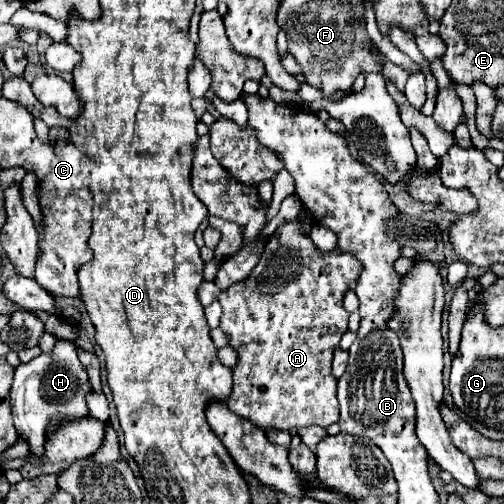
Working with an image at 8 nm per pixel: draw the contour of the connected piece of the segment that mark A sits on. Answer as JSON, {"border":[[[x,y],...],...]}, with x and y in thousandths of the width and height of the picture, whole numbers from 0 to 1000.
{"border":[[[579,437],[567,440],[563,448],[552,448],[548,460],[536,468],[536,476],[528,480],[516,520],[508,524],[508,532],[500,536],[496,552],[488,552],[484,560],[456,567],[452,579],[440,579],[433,587],[433,599],[440,603],[440,631],[437,631],[437,655],[456,671],[456,690],[472,702],[472,722],[460,730],[464,742],[464,770],[452,794],[452,810],[456,817],[472,821],[484,833],[496,833],[500,841],[508,841],[516,853],[532,853],[532,849],[548,849],[548,853],[575,853],[575,849],[599,849],[599,845],[639,845],[651,849],[659,841],[671,837],[675,821],[671,821],[671,794],[667,794],[667,750],[659,746],[659,702],[671,690],[671,679],[679,671],[679,663],[690,655],[690,619],[683,611],[683,583],[690,579],[690,563],[706,560],[714,552],[714,520],[702,508],[690,508],[690,500],[635,500],[623,480],[615,476],[615,468],[607,468],[599,460],[599,440],[595,437]]]}

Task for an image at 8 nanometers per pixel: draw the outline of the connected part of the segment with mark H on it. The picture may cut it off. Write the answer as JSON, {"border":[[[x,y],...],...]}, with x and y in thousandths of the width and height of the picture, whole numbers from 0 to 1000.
{"border":[[[115,675],[99,702],[79,702],[56,722],[32,730],[20,798],[28,821],[28,845],[44,869],[60,877],[60,897],[79,905],[87,897],[91,837],[119,829],[159,829],[175,821],[167,786],[179,778],[175,746],[151,706],[151,687],[135,675]]]}

